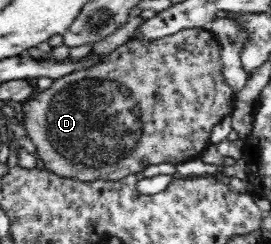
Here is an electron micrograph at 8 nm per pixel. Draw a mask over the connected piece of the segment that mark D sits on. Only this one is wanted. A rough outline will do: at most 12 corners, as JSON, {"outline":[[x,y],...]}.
{"outline":[[211,28],[133,38],[24,102],[49,172],[199,159],[233,111]]}

